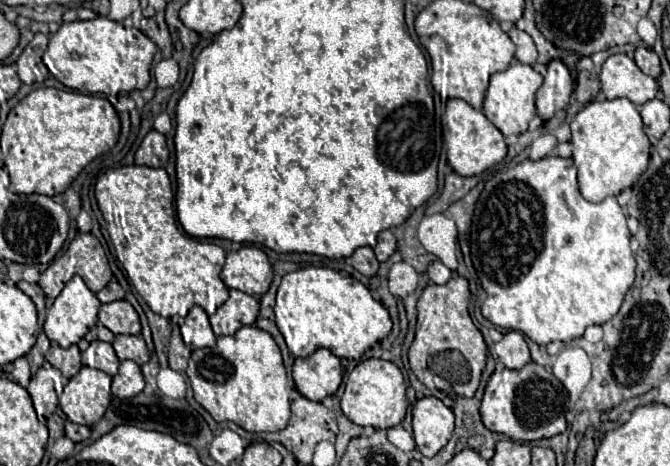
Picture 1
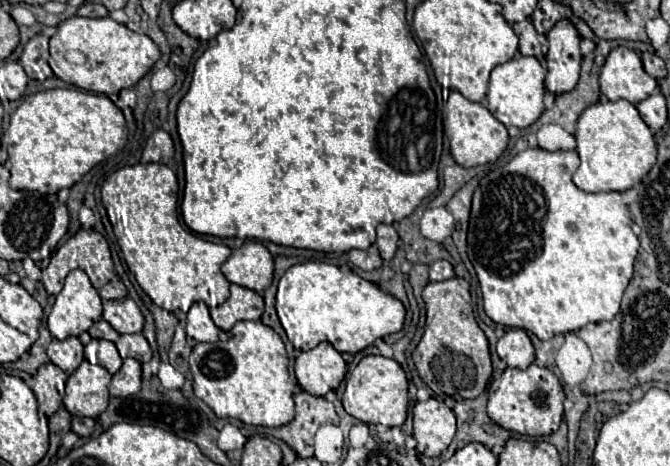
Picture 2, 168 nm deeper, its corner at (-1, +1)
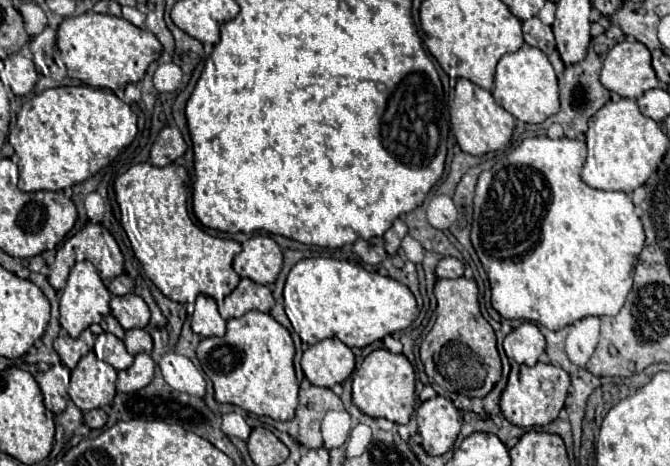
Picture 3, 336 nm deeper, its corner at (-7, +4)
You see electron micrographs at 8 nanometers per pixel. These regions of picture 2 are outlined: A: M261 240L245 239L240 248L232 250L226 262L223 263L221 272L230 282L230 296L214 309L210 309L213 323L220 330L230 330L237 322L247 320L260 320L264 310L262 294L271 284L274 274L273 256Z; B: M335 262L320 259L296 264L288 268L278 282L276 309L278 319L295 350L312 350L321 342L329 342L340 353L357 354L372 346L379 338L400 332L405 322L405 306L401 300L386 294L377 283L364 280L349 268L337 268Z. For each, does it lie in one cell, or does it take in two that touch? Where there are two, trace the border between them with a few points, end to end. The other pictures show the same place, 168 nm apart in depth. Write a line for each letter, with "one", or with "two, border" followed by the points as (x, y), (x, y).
A: two, border (230, 283), (243, 285), (257, 291), (261, 295)
B: one

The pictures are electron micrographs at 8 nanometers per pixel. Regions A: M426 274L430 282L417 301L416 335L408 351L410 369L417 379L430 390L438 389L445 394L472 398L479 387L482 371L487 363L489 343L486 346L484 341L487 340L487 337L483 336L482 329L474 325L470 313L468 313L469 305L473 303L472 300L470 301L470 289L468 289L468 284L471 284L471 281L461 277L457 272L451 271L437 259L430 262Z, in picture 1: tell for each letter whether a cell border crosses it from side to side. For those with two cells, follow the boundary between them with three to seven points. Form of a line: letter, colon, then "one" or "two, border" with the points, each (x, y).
A: two, border (453, 272), (444, 284), (430, 282)

